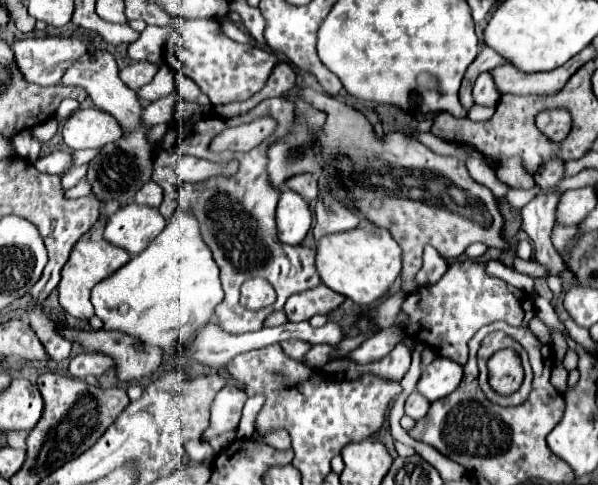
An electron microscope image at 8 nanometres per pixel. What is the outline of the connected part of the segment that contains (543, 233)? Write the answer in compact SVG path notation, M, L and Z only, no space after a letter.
M541 194L533 202L529 202L521 214L523 214L523 230L529 234L533 248L535 248L535 260L551 266L551 274L563 272L563 282L571 282L571 272L565 270L563 258L555 250L551 242L551 230L555 224L555 206L557 206L559 194Z

